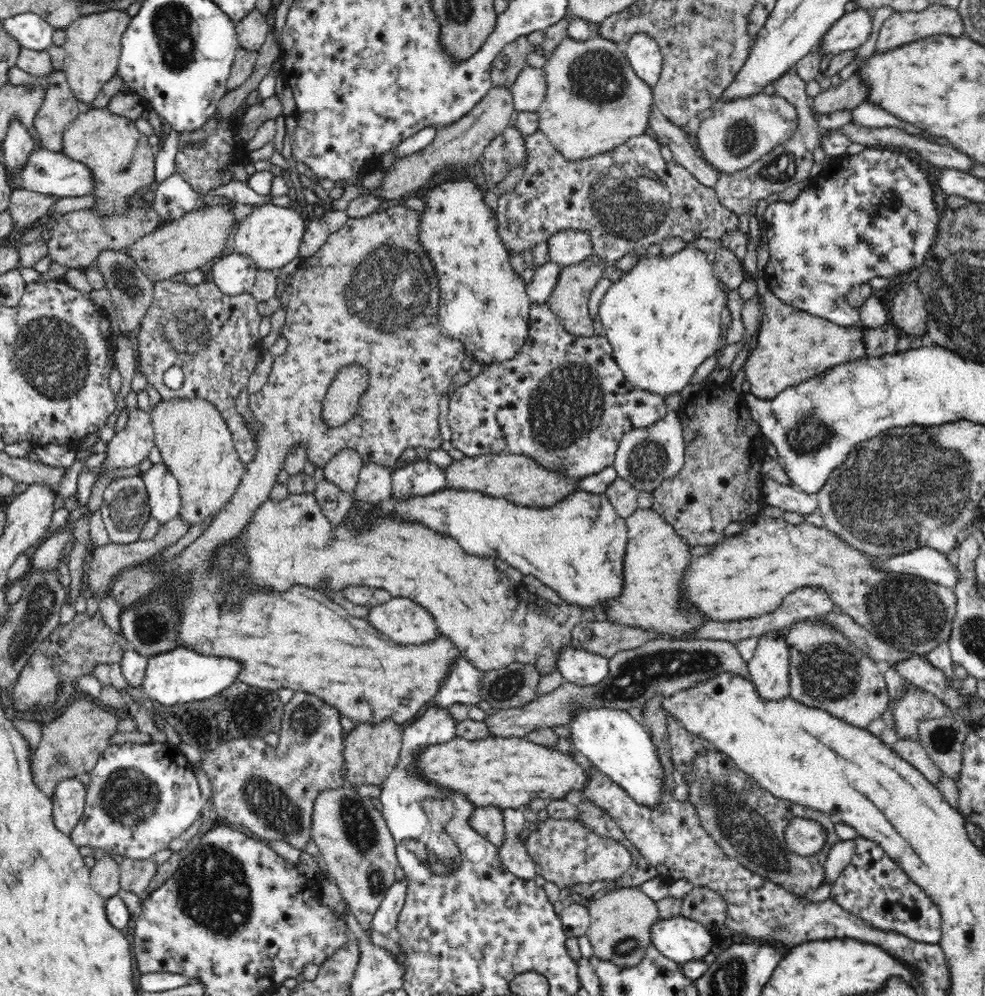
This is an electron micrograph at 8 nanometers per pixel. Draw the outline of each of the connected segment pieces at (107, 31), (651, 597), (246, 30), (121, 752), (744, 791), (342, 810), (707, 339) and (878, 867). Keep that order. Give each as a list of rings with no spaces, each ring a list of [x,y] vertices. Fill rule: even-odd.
[[[108,10],[108,12],[87,14],[71,22],[65,29],[65,50],[63,72],[68,86],[80,106],[89,104],[118,71],[120,56],[120,38],[131,19],[125,11]]]
[[[653,508],[637,509],[625,518],[628,545],[624,556],[624,586],[620,596],[608,598],[600,609],[599,618],[619,625],[628,625],[644,630],[655,630],[660,634],[682,636],[692,632],[696,626],[707,620],[698,615],[698,611],[680,609],[680,580],[686,566],[692,560],[689,545],[685,538],[674,531],[664,517]]]
[[[257,9],[250,11],[242,20],[237,21],[235,27],[238,46],[249,51],[260,50],[268,32],[271,32],[266,15]]]
[[[129,743],[109,746],[98,756],[91,772],[91,781],[86,785],[85,806],[80,822],[71,832],[72,842],[77,846],[102,848],[136,860],[148,860],[158,850],[168,848],[174,838],[186,832],[202,814],[204,802],[201,790],[192,770],[192,763],[177,745],[167,743]]]
[[[720,751],[700,755],[694,761],[693,771],[678,779],[688,784],[689,801],[694,805],[706,832],[727,855],[738,859],[746,869],[799,897],[820,888],[825,882],[824,865],[829,850],[841,841],[836,834],[834,822],[826,813],[798,806],[794,802],[778,800],[749,774],[740,770],[727,754]],[[798,816],[820,823],[826,831],[825,843],[816,854],[800,856],[786,848],[784,830],[788,822]]]
[[[355,787],[330,789],[322,791],[314,801],[312,815],[312,836],[318,846],[321,857],[328,869],[329,878],[338,886],[346,906],[356,917],[365,932],[371,929],[373,915],[380,904],[385,900],[389,889],[394,885],[396,875],[394,870],[398,868],[399,860],[395,853],[395,840],[383,817],[382,811],[378,811],[370,797],[362,797]]]
[[[693,245],[670,256],[641,253],[636,264],[607,288],[599,304],[599,320],[612,345],[615,361],[634,386],[663,397],[680,394],[698,366],[716,352],[727,288],[716,278],[711,261]]]
[[[860,836],[854,842],[854,856],[833,882],[830,899],[854,917],[874,926],[874,929],[894,931],[918,942],[939,944],[942,914],[926,891],[916,885],[877,842]]]

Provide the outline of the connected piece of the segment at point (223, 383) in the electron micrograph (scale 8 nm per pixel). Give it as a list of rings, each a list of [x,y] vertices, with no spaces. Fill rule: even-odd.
[[[166,279],[155,282],[153,289],[152,304],[140,324],[139,369],[163,400],[202,398],[211,402],[232,430],[240,460],[252,462],[258,445],[237,410],[236,398],[246,388],[263,351],[264,336],[259,331],[263,316],[256,309],[257,300],[250,293],[228,296],[212,280],[188,286]],[[170,366],[180,366],[184,372],[184,383],[178,390],[169,389],[162,381]]]

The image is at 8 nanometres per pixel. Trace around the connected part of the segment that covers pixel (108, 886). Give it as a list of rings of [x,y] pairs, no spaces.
[[[109,853],[95,862],[90,869],[90,876],[92,889],[106,900],[121,890],[119,865]]]

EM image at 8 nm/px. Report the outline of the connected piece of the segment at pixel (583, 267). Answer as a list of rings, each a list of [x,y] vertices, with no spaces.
[[[594,254],[581,263],[564,267],[561,270],[558,282],[546,303],[568,333],[579,337],[594,335],[594,326],[588,315],[588,299],[590,298],[590,292],[598,284],[598,280],[602,278],[602,272],[608,269],[608,264],[600,256]]]

